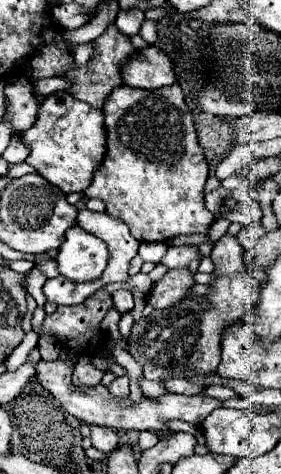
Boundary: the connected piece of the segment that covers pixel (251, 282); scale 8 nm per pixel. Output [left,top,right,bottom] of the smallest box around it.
[128,235,260,381]

